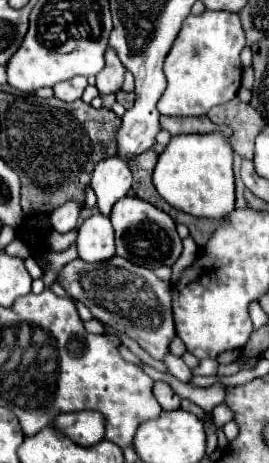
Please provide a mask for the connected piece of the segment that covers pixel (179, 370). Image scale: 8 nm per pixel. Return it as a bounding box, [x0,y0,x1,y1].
[162,355,192,383]

